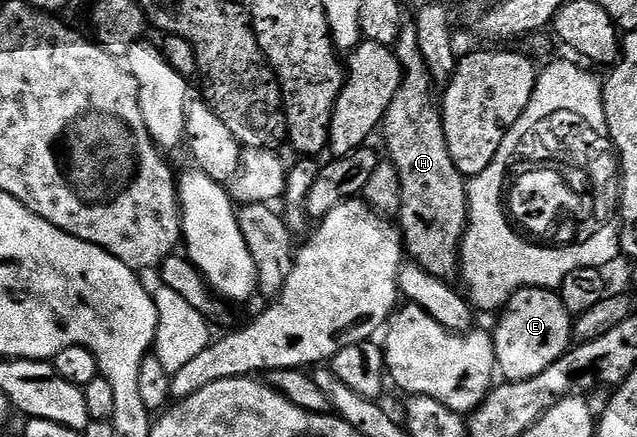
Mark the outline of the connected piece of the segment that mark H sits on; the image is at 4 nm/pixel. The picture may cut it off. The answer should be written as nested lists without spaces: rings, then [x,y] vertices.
[[[412,25],[403,26],[398,34],[396,44],[398,64],[402,66],[402,83],[398,86],[396,97],[392,97],[392,105],[388,105],[386,117],[382,120],[380,135],[386,138],[386,151],[389,162],[396,165],[396,173],[400,175],[400,209],[397,218],[402,219],[400,230],[404,251],[413,262],[423,267],[428,273],[441,280],[449,280],[449,275],[459,270],[459,251],[467,226],[466,186],[467,180],[458,172],[452,157],[448,153],[448,141],[442,124],[442,113],[436,102],[436,88],[430,80],[428,65],[420,53],[418,34]]]

